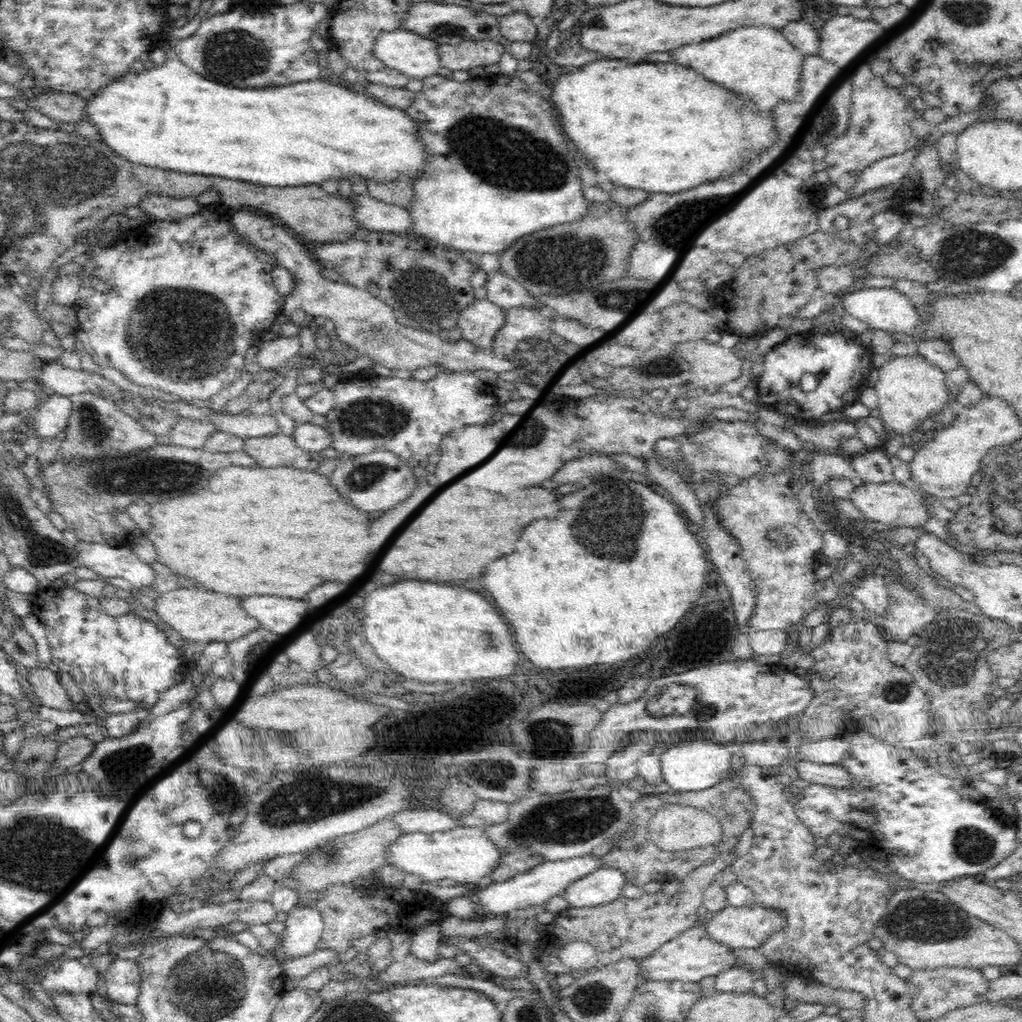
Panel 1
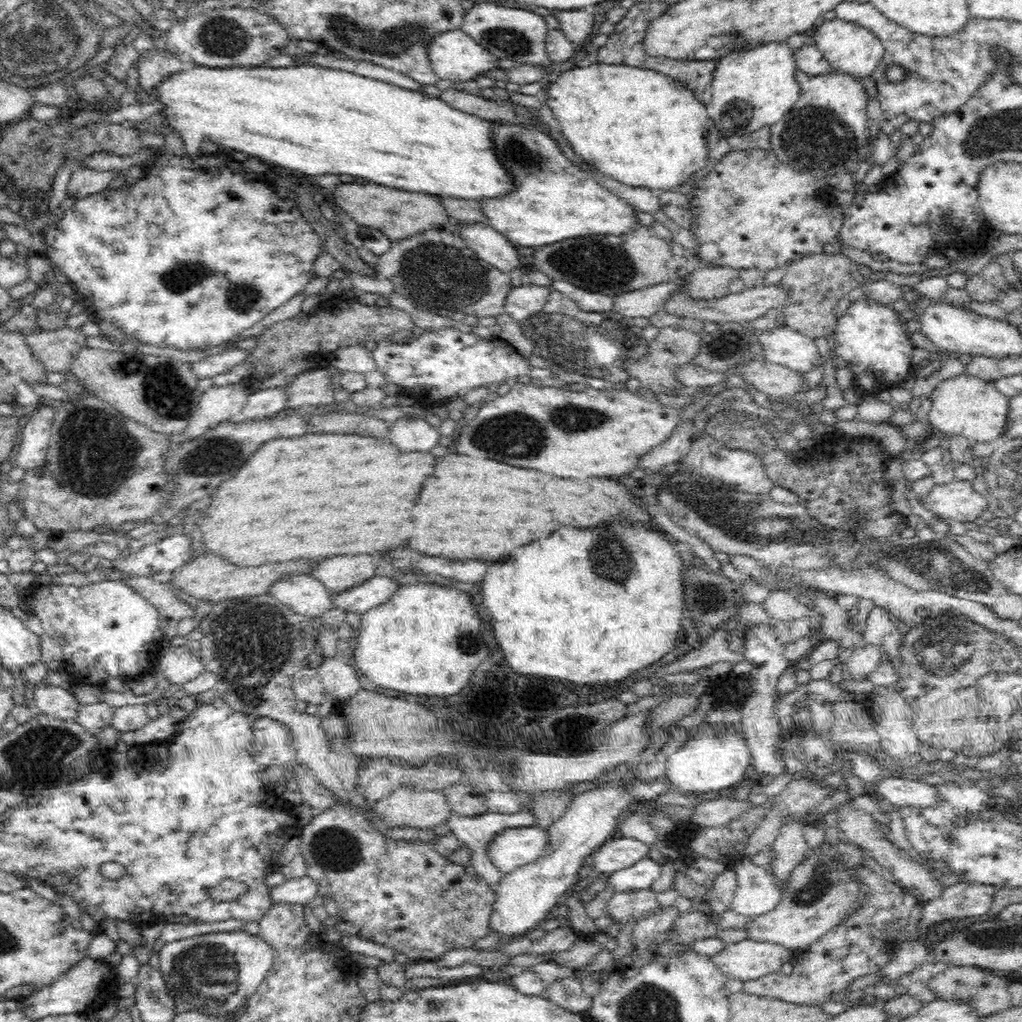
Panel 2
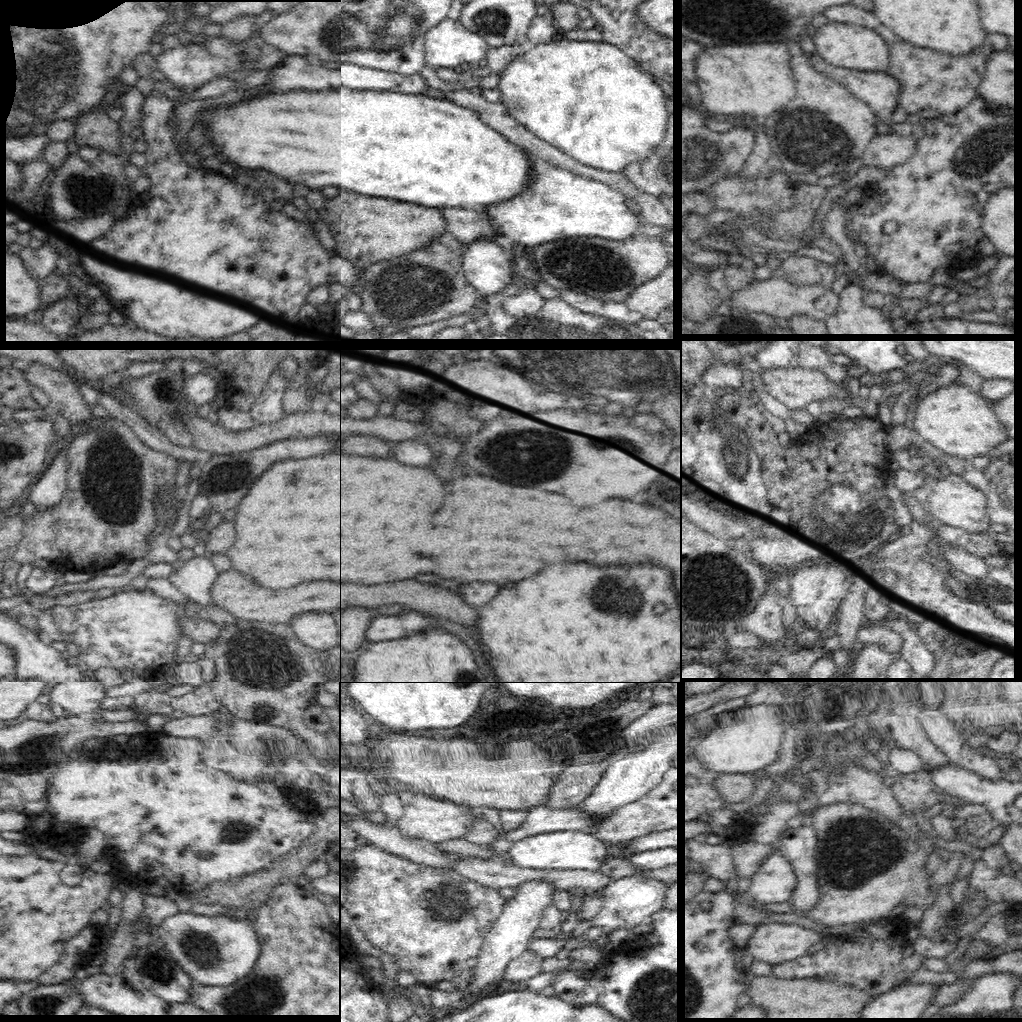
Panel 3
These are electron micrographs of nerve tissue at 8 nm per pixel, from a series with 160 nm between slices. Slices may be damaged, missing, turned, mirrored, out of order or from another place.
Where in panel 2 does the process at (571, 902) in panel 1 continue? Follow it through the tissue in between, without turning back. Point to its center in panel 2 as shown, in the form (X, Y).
(640, 877)

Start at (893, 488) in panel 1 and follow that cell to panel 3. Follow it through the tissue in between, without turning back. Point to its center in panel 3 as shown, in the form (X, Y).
(954, 502)

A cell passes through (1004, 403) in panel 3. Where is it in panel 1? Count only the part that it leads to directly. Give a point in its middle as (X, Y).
(945, 469)

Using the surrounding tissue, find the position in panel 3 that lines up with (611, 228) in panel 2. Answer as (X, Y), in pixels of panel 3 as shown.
(588, 219)

